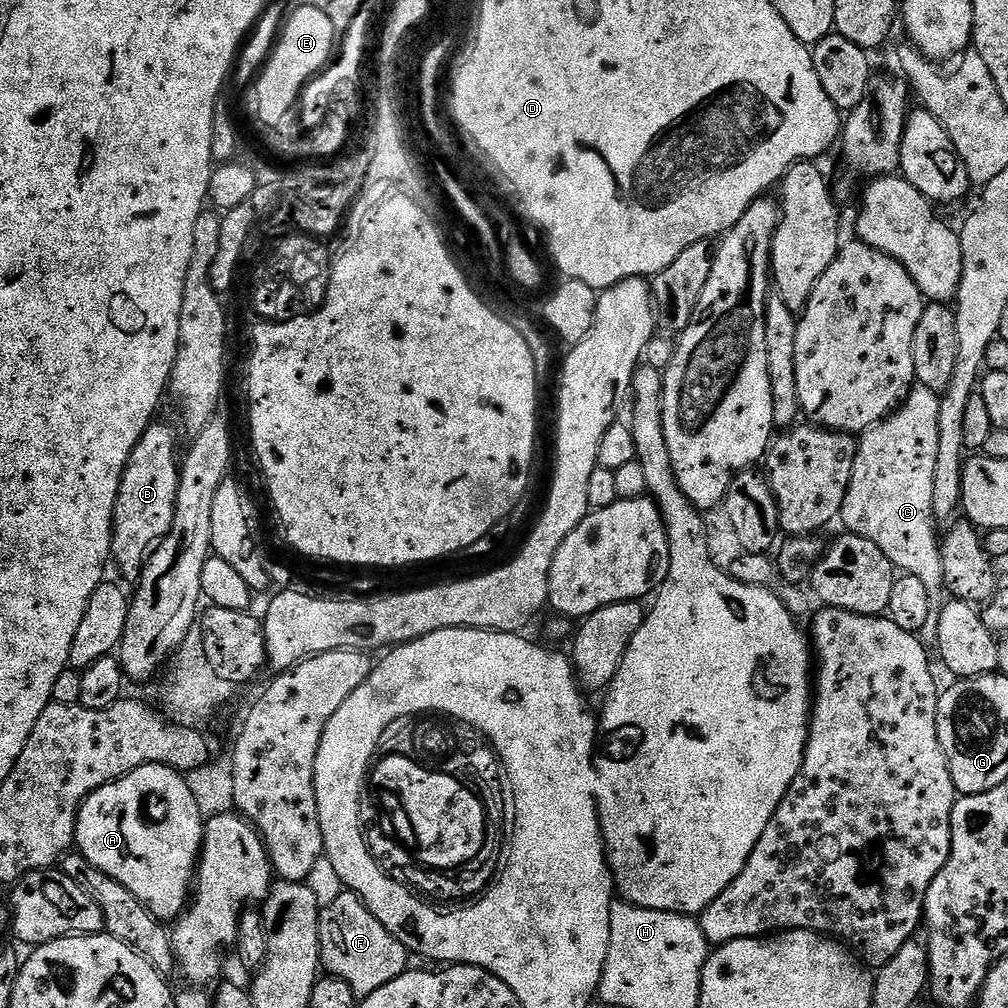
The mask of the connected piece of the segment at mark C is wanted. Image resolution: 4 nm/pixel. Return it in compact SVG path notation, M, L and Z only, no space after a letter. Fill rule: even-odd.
M919 386L913 387L911 391L903 397L902 403L891 414L884 417L879 424L868 428L864 432L859 433L858 443L856 445L856 457L854 458L854 474L850 474L850 486L846 490L846 498L842 502L842 510L838 517L839 523L844 523L849 533L854 536L861 536L870 542L874 542L874 546L878 546L878 550L882 550L882 554L886 554L886 558L890 558L890 562L905 576L913 576L918 578L918 582L922 582L922 586L926 586L926 594L930 594L933 602L940 600L940 592L945 591L944 586L944 567L942 566L942 554L940 553L941 537L936 536L938 525L936 519L932 516L932 503L934 502L934 465L938 462L938 406L940 398L938 393L929 388Z

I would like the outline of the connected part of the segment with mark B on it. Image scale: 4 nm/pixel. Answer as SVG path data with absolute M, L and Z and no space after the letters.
M153 422L142 434L128 459L118 490L112 519L111 563L129 582L140 578L144 561L172 529L181 465L176 464L176 432L168 424Z

